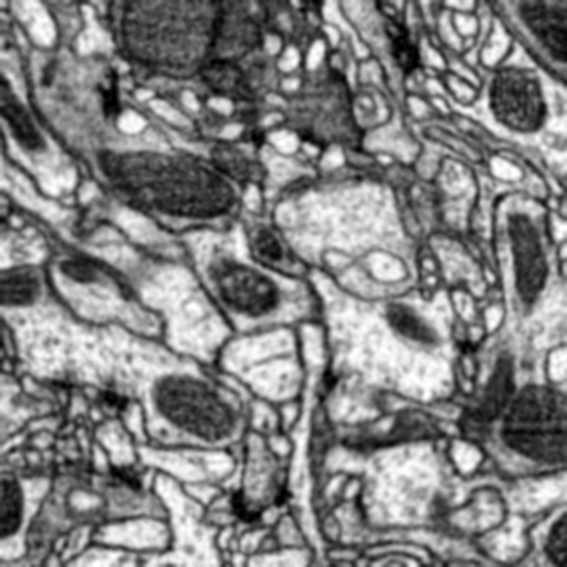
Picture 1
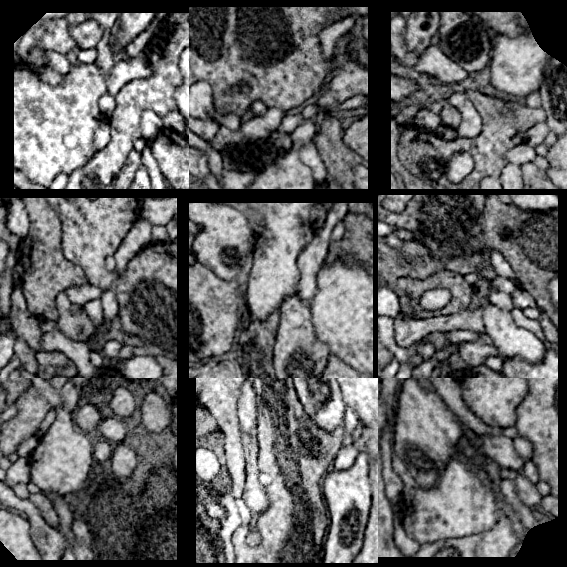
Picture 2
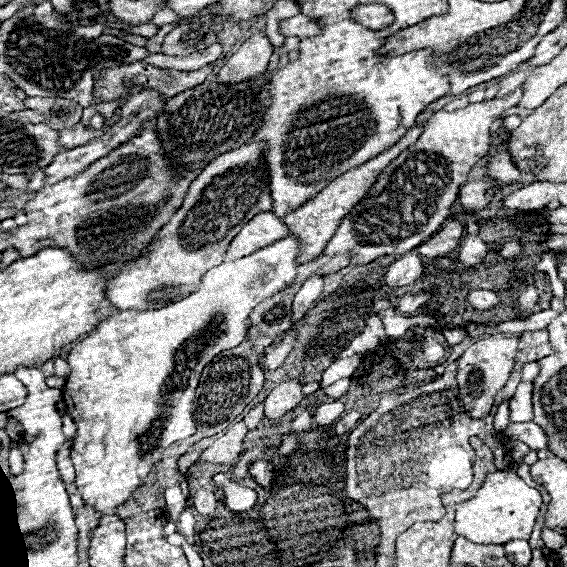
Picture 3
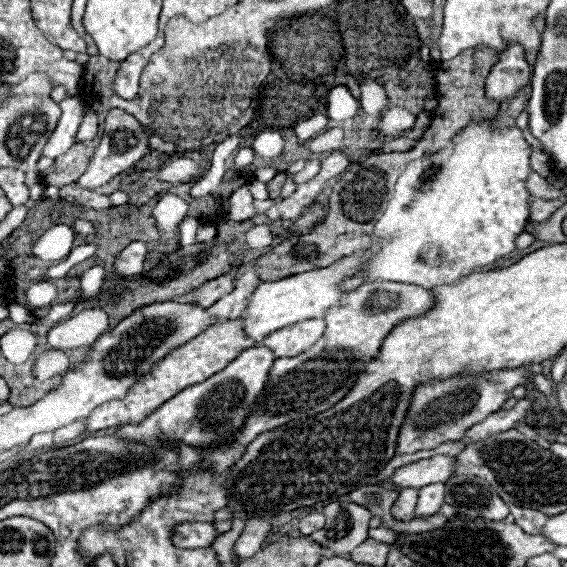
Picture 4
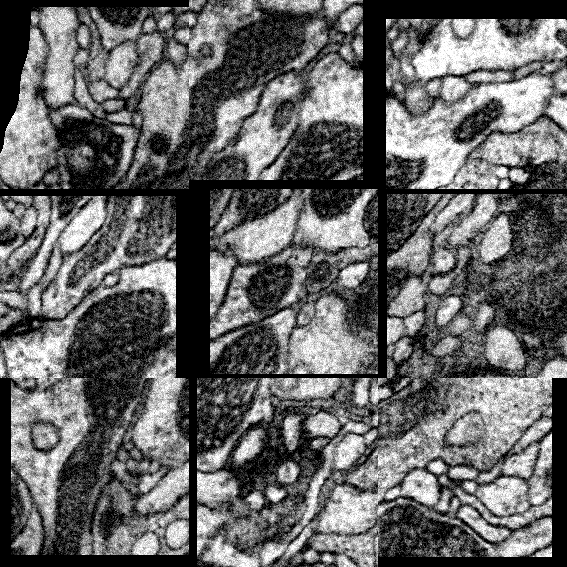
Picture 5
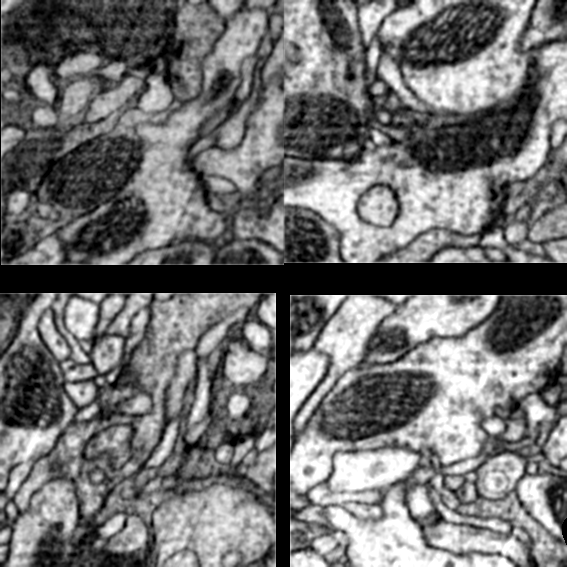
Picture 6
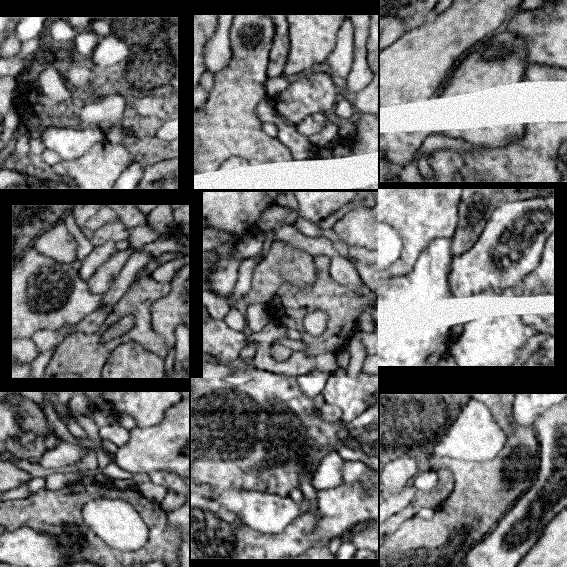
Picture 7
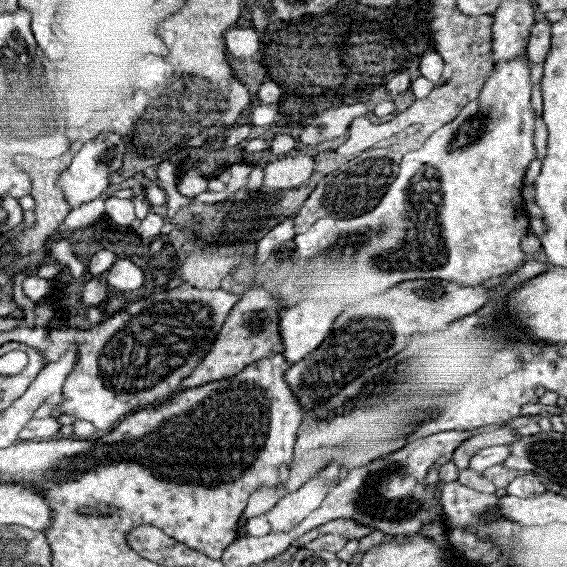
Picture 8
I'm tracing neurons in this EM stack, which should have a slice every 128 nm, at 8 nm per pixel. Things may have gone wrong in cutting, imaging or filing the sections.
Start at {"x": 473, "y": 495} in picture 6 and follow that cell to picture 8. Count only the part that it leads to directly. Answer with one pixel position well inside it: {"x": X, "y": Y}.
{"x": 473, "y": 479}

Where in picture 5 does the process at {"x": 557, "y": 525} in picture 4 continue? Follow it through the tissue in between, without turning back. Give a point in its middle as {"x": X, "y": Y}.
{"x": 59, "y": 22}

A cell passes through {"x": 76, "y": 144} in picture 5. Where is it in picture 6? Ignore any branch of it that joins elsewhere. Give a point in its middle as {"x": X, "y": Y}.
{"x": 418, "y": 497}

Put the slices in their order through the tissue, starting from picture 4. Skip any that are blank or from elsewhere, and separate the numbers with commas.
4, 3, 8, 5, 6, 1, 7, 2

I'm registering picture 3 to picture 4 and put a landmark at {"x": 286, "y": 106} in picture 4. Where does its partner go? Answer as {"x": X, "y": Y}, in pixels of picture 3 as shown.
{"x": 315, "y": 458}

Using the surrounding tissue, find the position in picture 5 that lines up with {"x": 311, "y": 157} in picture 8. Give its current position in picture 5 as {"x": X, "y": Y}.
{"x": 419, "y": 268}

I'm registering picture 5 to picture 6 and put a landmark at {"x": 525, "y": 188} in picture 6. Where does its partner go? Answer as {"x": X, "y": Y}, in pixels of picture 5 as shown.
{"x": 56, "y": 307}

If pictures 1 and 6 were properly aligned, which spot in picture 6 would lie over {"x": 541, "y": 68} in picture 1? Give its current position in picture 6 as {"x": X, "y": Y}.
{"x": 2, "y": 363}

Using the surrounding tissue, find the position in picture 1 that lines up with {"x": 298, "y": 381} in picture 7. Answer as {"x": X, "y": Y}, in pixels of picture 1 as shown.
{"x": 470, "y": 370}

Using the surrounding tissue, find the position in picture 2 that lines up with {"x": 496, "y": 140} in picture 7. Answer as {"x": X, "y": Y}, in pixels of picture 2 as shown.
{"x": 441, "y": 402}

